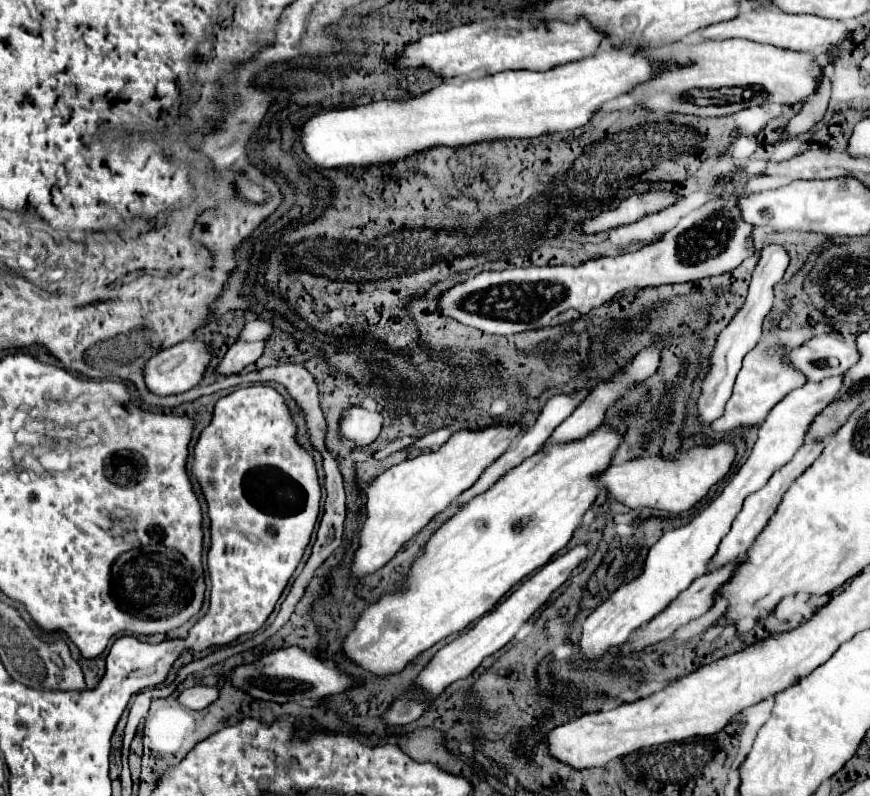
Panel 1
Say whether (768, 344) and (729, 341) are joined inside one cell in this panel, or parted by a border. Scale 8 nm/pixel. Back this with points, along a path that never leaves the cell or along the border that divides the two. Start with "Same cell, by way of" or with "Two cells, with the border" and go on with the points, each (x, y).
Two cells, with the border (715, 420), (724, 413), (726, 402), (728, 402), (732, 395), (733, 385), (742, 367), (744, 358), (756, 346), (763, 332)

